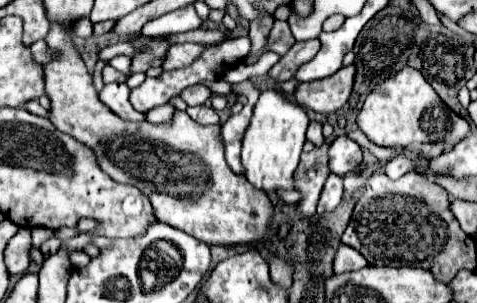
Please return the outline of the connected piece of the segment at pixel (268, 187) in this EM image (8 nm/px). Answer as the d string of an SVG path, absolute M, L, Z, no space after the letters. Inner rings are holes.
M265 90L261 92L251 124L243 136L243 150L241 150L241 164L245 168L245 178L255 188L277 194L279 190L295 190L293 172L299 164L299 156L305 144L305 130L309 126L309 118L305 110L297 104L291 104L281 92Z

